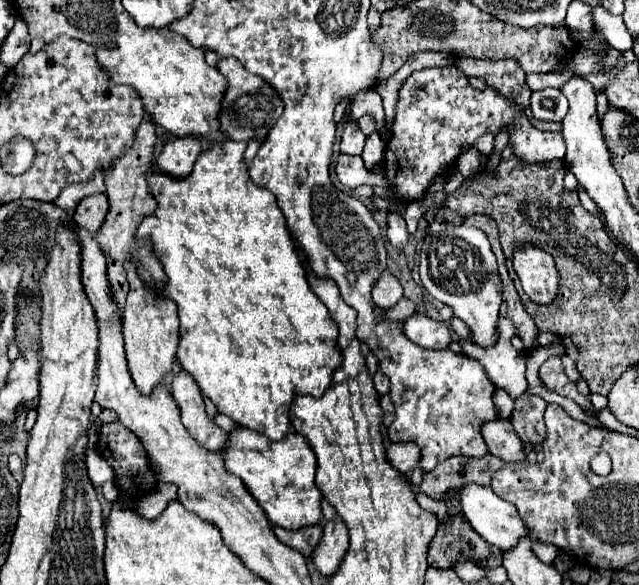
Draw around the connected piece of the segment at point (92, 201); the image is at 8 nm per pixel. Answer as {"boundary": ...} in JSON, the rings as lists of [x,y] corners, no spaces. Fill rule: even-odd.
{"boundary":[[[93,194],[79,202],[73,220],[91,234],[95,234],[95,230],[99,230],[99,226],[103,224],[105,216],[107,216],[107,194]]]}

